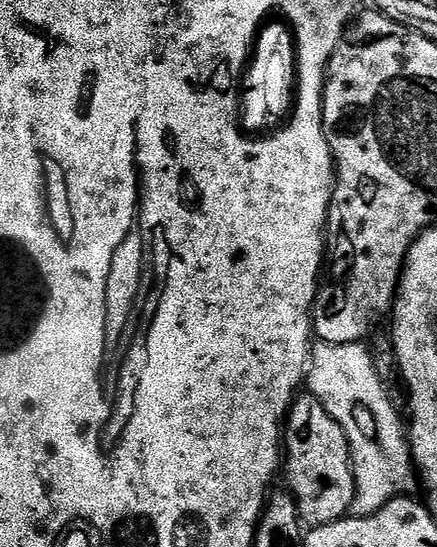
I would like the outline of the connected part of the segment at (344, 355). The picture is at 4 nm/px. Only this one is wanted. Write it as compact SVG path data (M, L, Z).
M363 342L359 343L321 343L315 344L312 360L308 363L307 390L318 402L342 425L346 433L346 441L352 450L352 472L356 478L356 496L352 502L351 514L373 515L382 509L391 499L403 496L412 487L414 479L414 460L412 449L408 442L405 424L400 424L397 404L393 403L382 381L378 381L376 362Z

